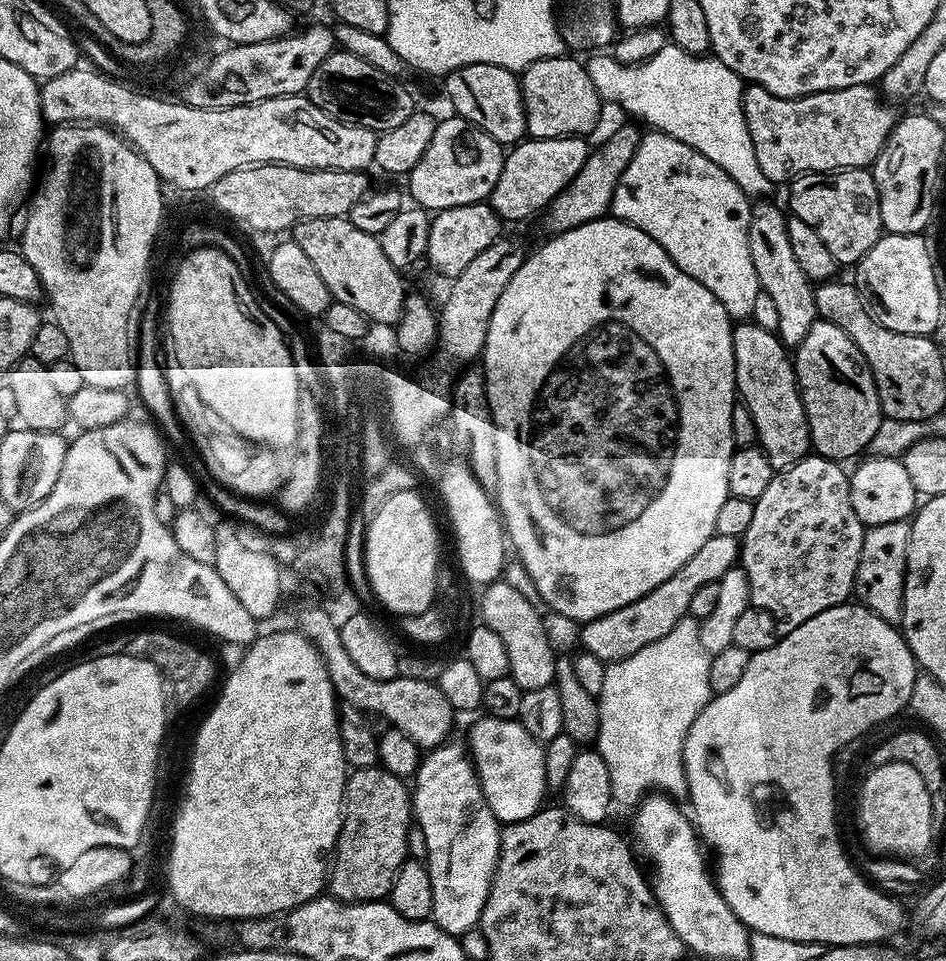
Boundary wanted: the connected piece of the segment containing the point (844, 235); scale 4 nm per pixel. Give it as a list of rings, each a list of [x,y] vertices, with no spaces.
[[[841,168],[835,172],[806,172],[803,176],[797,176],[795,180],[791,181],[789,188],[792,189],[788,192],[789,205],[787,204],[787,207],[790,209],[791,215],[802,218],[802,222],[806,222],[806,226],[810,226],[814,230],[814,234],[818,234],[818,238],[822,238],[826,250],[830,250],[830,254],[834,254],[837,265],[844,266],[844,264],[849,264],[849,266],[855,266],[859,264],[860,259],[880,241],[880,237],[884,232],[882,210],[880,209],[880,199],[878,198],[876,183],[868,168]]]

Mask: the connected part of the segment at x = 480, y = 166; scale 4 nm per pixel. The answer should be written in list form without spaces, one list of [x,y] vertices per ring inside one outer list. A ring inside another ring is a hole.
[[[448,114],[445,120],[441,119],[434,130],[434,138],[430,138],[430,146],[426,146],[426,154],[422,154],[422,162],[414,166],[414,170],[406,177],[406,192],[412,196],[417,205],[431,210],[433,213],[441,212],[454,206],[466,206],[467,204],[479,204],[491,197],[494,186],[498,182],[498,174],[502,174],[505,149],[490,134],[486,134],[478,126],[471,124],[469,120],[463,120],[461,116]]]

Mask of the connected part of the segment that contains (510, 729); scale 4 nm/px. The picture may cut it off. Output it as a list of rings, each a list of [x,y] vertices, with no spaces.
[[[487,714],[481,717],[481,720],[469,730],[468,740],[466,739],[470,759],[476,765],[476,777],[480,779],[480,789],[494,818],[499,820],[501,825],[522,822],[540,811],[545,803],[544,792],[549,791],[544,744],[536,740],[534,734],[530,734],[530,730],[526,730],[526,726],[520,724],[519,719],[494,718]]]

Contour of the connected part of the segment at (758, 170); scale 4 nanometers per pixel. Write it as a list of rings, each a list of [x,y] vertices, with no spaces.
[[[668,43],[665,48],[658,50],[648,60],[640,64],[623,64],[618,62],[610,54],[592,54],[586,60],[586,67],[590,74],[590,82],[594,82],[594,90],[598,90],[601,101],[617,104],[620,108],[625,108],[632,117],[641,125],[649,129],[670,134],[670,138],[678,138],[678,142],[686,142],[698,154],[706,154],[714,166],[722,166],[734,182],[750,198],[764,198],[769,195],[768,191],[774,188],[773,181],[762,174],[762,166],[758,166],[758,158],[754,155],[754,142],[750,142],[750,130],[746,126],[744,117],[744,90],[745,81],[740,79],[730,66],[726,66],[721,60],[713,58],[711,55],[691,56],[686,54],[674,43]]]

